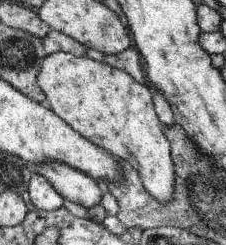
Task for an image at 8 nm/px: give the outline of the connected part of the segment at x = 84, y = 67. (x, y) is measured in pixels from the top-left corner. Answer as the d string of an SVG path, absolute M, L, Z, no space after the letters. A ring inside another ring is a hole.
M57 52L44 57L37 83L49 109L76 133L133 168L152 199L163 206L174 197L174 163L154 108L152 88L138 83L126 71L90 57Z

